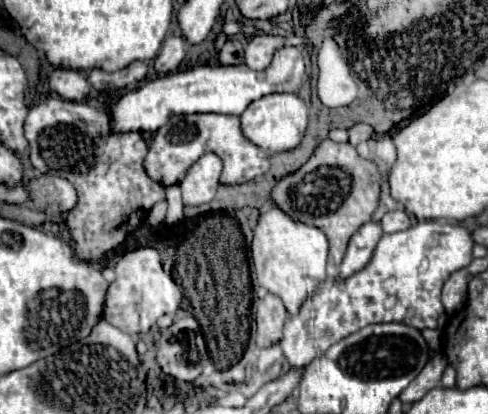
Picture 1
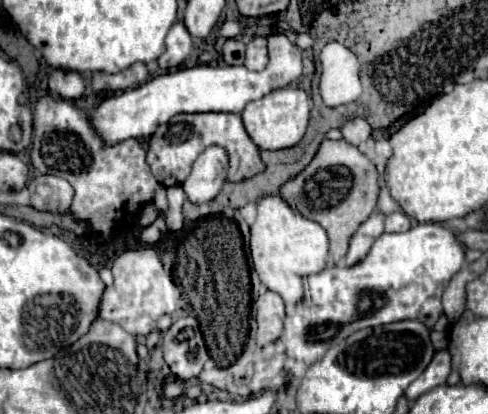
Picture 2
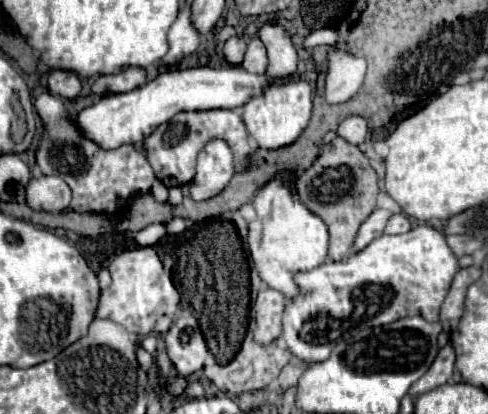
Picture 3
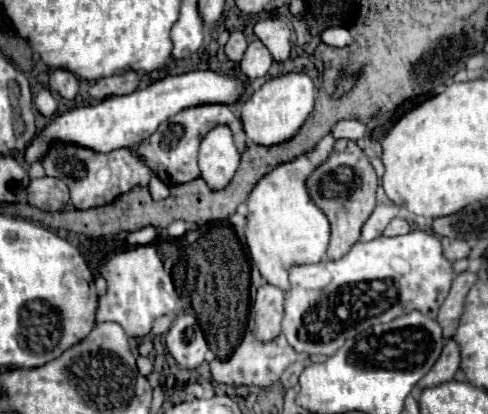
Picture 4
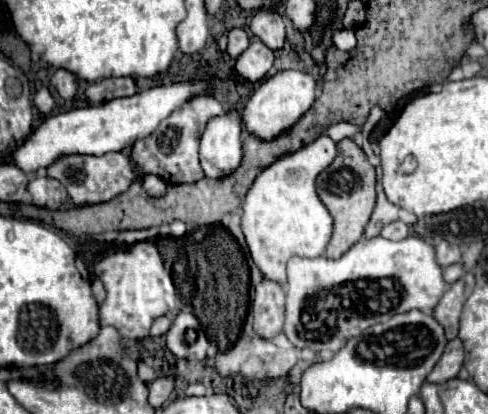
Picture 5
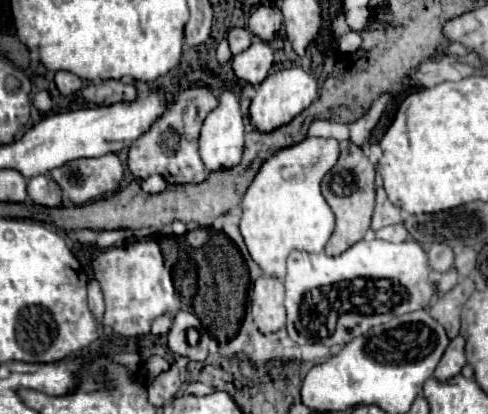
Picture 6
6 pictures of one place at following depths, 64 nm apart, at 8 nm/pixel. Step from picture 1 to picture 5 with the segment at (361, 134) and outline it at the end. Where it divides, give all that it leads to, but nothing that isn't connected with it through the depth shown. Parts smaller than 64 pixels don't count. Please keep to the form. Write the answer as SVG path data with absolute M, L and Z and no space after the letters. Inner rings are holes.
M336 124L336 126L330 126L324 134L332 136L336 142L340 142L344 138L352 138L356 130L358 130L358 126L352 126L352 124Z

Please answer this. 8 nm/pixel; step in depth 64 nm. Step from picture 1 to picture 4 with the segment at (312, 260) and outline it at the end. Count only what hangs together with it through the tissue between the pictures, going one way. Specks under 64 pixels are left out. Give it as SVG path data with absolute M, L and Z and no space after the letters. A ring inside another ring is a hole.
M324 136L312 150L300 154L298 158L276 166L268 172L248 196L248 216L246 216L246 242L250 256L258 266L262 278L268 284L276 284L282 290L288 290L288 268L292 264L310 264L320 262L326 256L330 240L330 222L326 214L314 204L308 194L306 180L310 174L324 164L334 148L334 138Z

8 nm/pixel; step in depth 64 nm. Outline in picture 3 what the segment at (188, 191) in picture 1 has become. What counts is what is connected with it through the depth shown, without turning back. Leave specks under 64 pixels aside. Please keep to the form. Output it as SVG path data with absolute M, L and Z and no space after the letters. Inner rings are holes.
M212 138L198 152L196 176L190 194L194 200L206 200L222 192L234 176L234 154L226 140Z

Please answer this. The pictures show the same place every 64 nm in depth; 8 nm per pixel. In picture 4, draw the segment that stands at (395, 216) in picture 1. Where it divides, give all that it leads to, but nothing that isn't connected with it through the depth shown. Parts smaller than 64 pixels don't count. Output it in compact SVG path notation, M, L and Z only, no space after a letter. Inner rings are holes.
M394 218L386 230L384 230L384 236L402 236L402 234L408 234L410 232L410 226L406 220L400 220L400 218Z

